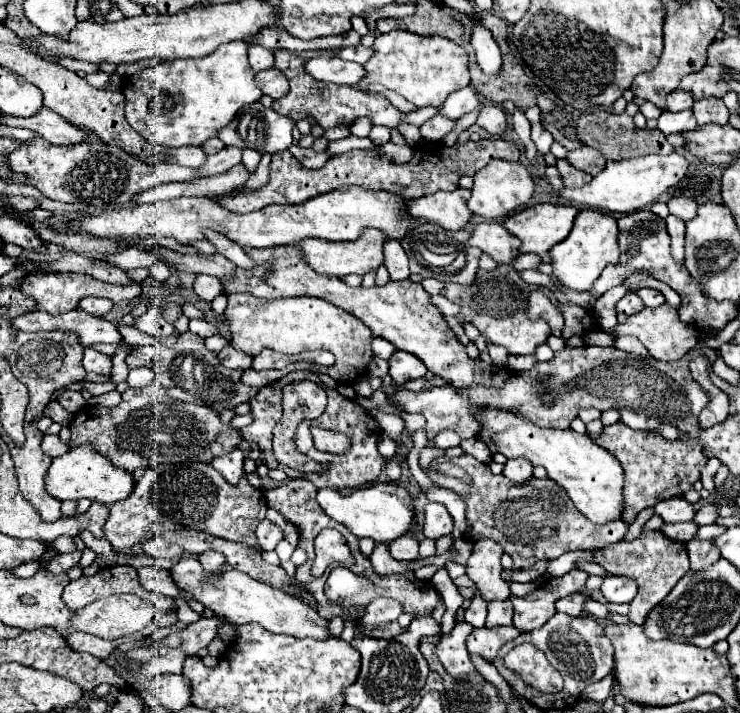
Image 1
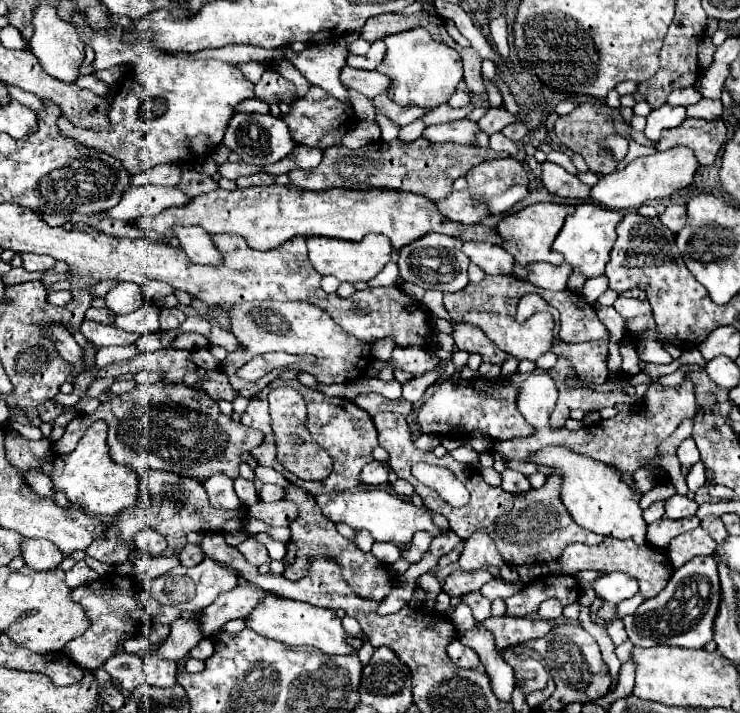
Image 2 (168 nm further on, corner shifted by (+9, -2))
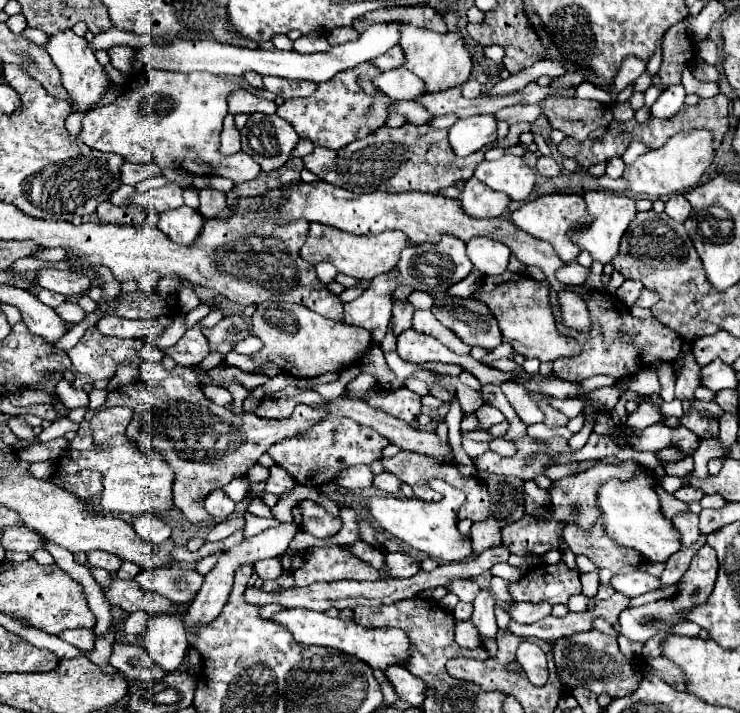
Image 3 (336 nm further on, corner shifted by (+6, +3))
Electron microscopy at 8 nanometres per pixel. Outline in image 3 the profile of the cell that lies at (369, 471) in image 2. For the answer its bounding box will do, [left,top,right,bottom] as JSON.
[334,466,374,490]

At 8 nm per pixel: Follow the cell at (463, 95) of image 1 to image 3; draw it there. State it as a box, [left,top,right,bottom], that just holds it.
[462,80,482,98]

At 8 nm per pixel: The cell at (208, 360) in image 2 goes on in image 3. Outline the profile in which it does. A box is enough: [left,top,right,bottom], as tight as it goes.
[164,324,210,366]

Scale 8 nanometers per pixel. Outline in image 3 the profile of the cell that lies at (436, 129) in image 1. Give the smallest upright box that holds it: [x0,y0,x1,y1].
[448,114,496,156]

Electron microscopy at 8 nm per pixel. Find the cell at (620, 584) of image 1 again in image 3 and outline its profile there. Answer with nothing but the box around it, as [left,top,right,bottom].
[610,570,658,598]

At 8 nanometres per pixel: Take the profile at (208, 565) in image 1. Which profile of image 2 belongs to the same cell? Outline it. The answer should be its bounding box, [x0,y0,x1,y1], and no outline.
[179,543,205,567]

